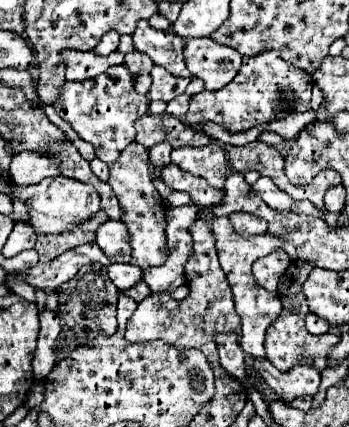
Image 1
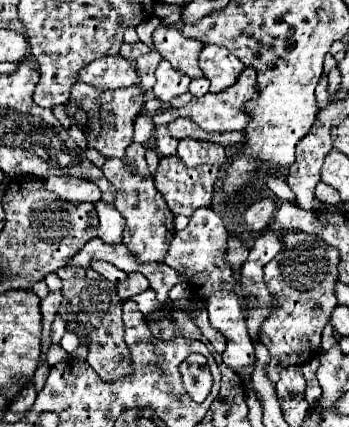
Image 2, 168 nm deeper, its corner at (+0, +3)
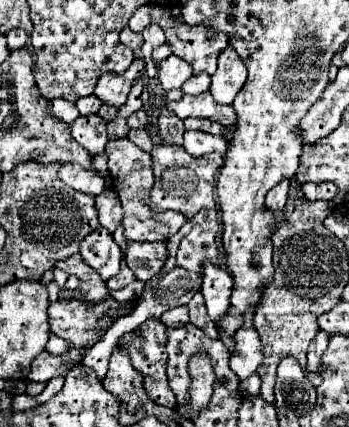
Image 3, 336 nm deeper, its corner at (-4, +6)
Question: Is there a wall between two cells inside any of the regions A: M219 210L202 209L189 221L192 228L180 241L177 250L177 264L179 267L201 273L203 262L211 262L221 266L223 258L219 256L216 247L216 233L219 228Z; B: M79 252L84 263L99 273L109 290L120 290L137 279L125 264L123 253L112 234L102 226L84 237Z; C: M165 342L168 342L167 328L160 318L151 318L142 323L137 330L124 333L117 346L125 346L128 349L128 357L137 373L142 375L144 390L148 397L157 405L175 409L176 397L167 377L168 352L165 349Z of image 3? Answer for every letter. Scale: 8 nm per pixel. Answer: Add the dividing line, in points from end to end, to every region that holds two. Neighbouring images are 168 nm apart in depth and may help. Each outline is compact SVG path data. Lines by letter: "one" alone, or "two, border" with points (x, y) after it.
A: one
B: two, border (123, 258), (119, 264), (119, 270), (105, 282)
C: one

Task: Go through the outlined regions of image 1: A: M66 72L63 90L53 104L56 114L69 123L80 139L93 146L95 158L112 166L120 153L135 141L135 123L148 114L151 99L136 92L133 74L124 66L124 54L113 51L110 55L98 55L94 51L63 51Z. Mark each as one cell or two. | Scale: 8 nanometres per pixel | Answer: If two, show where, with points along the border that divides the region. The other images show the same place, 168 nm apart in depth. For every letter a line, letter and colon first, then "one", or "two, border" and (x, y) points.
A: two, border (123, 64), (110, 66), (104, 72), (92, 78), (82, 81), (67, 81)

